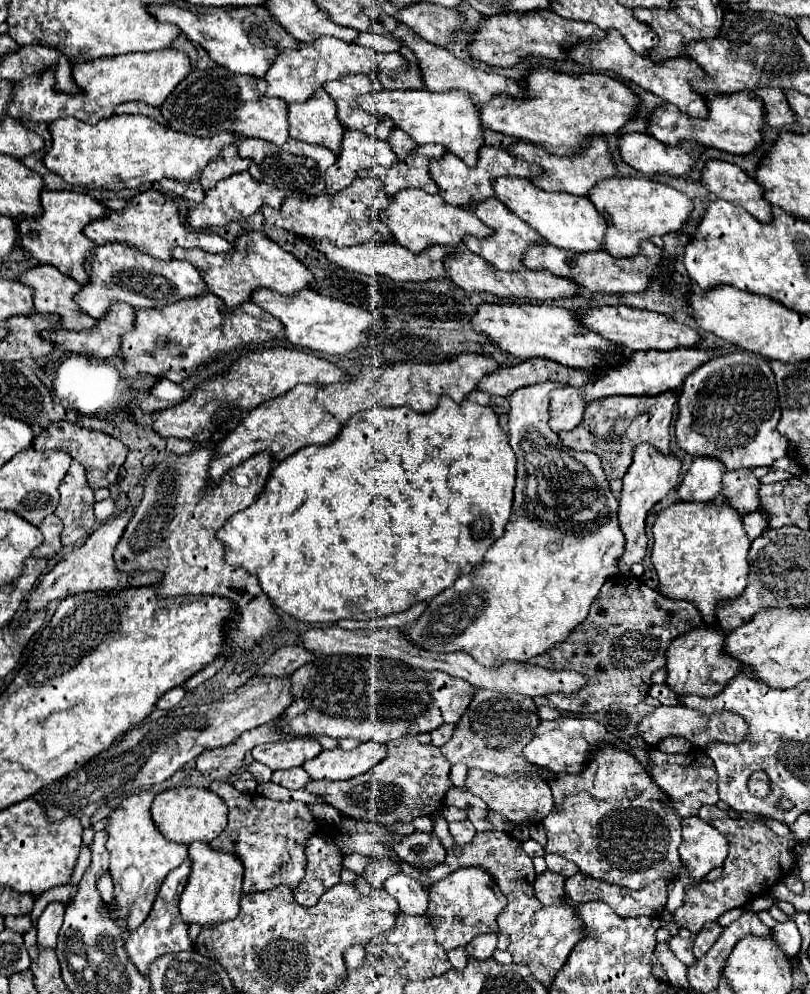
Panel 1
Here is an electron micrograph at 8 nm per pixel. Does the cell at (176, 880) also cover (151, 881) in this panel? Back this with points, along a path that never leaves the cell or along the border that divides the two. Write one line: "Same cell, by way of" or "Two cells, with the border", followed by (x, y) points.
Two cells, with the border (125, 933), (135, 931), (147, 919), (165, 877), (171, 871), (180, 867), (187, 858)

